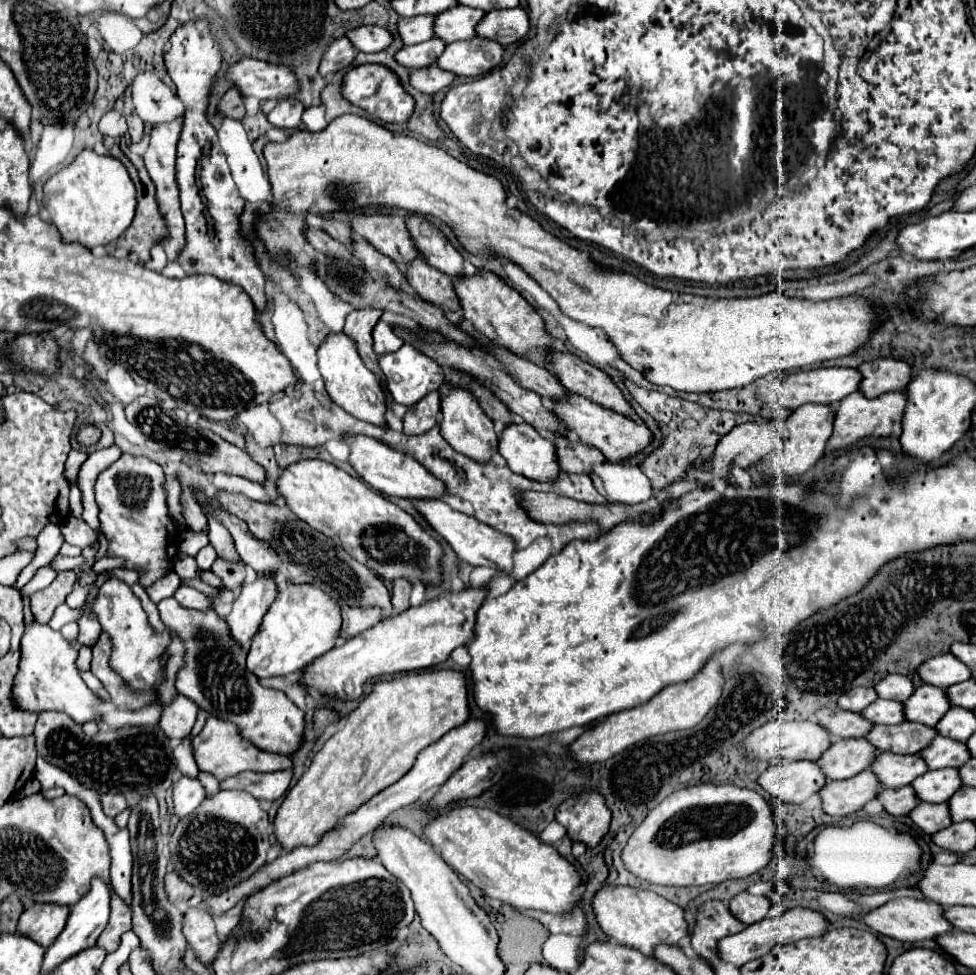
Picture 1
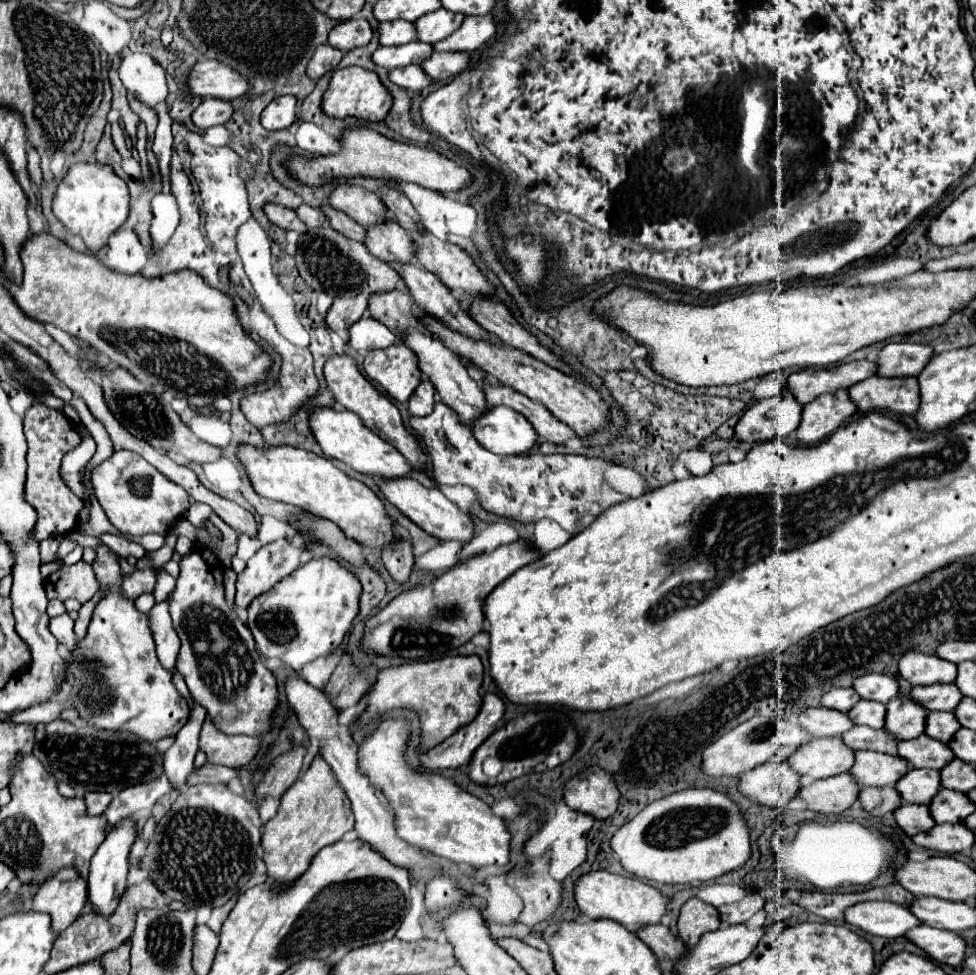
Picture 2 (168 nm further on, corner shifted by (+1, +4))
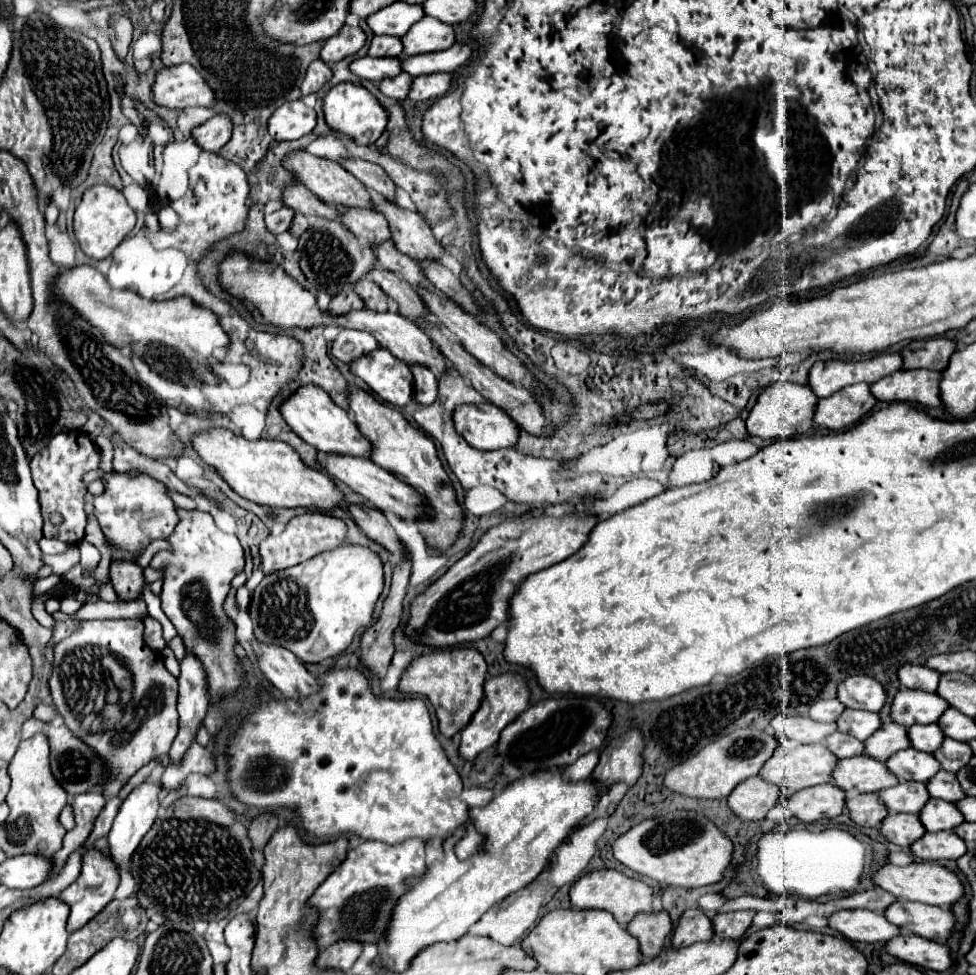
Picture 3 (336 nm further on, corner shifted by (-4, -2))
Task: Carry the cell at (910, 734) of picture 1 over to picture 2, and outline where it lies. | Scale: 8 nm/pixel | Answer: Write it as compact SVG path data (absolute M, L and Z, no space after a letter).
M855 725L849 733L843 735L843 741L851 749L871 749L881 753L887 753L889 743L899 743L899 739L893 737L893 733L889 733L887 729L869 729L867 725Z

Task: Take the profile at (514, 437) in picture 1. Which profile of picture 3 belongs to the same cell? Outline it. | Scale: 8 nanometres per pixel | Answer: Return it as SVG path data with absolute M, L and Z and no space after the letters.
M492 403L460 405L452 413L454 429L474 447L482 451L494 451L514 447L520 435L518 425L506 411Z

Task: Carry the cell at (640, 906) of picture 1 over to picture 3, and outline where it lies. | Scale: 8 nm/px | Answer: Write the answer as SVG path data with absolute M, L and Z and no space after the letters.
M596 869L584 873L572 887L570 887L570 903L574 909L604 909L614 915L614 919L626 927L630 919L638 911L652 911L652 889L642 883L640 879L626 877L614 869Z

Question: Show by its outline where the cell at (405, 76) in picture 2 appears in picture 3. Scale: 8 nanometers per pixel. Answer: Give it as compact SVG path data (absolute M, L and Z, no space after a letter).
M400 73L400 75L392 77L392 79L380 81L380 83L378 83L378 89L380 89L386 97L392 97L392 99L396 99L396 101L402 101L402 99L406 99L406 95L408 95L410 81L412 81L410 75Z

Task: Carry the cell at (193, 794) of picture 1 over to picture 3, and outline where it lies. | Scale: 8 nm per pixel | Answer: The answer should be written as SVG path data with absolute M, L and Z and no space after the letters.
M194 653L184 655L180 661L180 695L178 695L178 713L180 713L180 731L170 749L170 759L178 761L190 747L196 737L198 725L202 725L206 707L208 707L208 679L202 663Z

